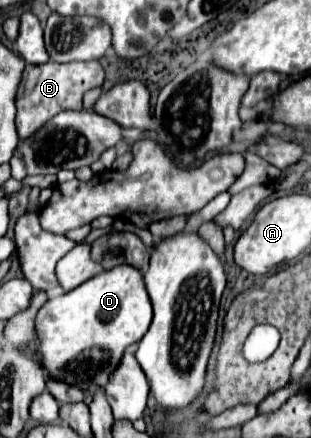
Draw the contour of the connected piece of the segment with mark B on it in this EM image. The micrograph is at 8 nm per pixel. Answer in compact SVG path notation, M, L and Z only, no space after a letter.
M46 62L46 64L26 64L22 82L18 86L16 94L16 130L20 140L30 138L48 118L54 118L60 114L60 110L82 110L82 96L90 88L102 86L104 82L104 70L100 62L68 62L68 64L56 64L56 62Z

